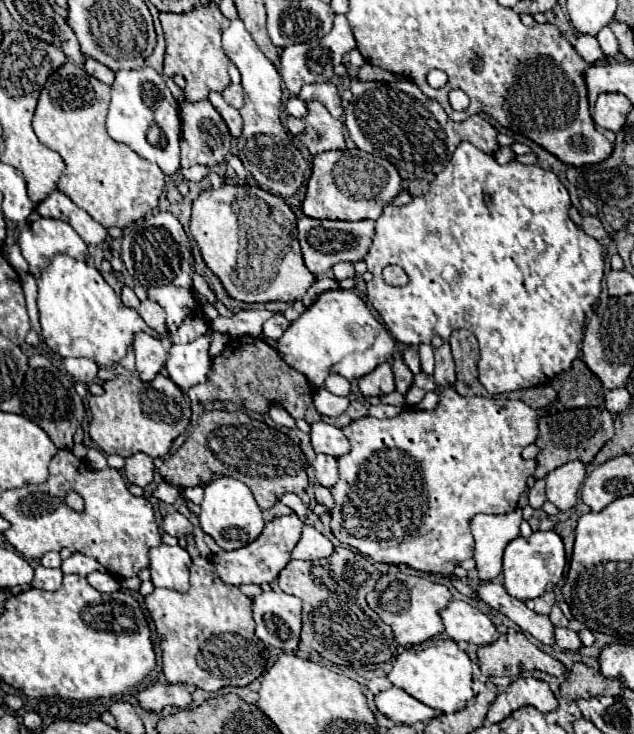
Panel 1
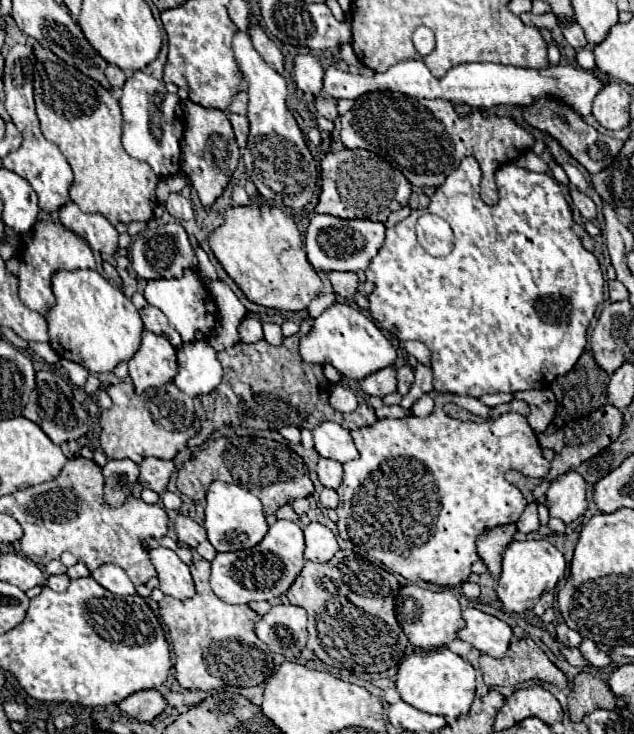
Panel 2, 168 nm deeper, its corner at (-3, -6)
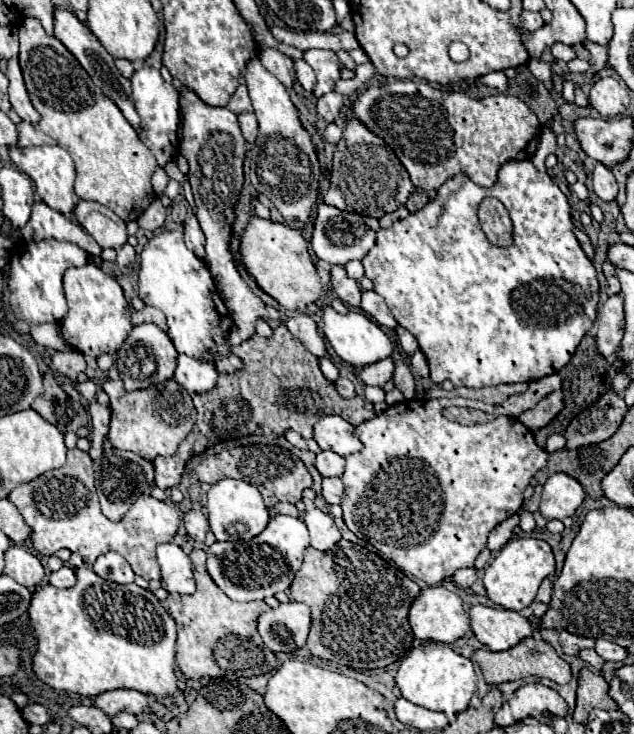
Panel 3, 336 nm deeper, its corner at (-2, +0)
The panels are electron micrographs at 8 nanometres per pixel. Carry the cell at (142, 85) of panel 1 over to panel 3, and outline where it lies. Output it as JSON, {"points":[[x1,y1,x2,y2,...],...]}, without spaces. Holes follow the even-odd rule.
{"points":[[142,65,140,69,136,69,130,81,132,81,132,97,134,97,136,111,142,117,140,139,152,151,158,165,164,167,168,161,176,159,176,151,178,151,178,127,180,127,178,91,172,87,172,83,166,83,160,77,158,69,150,65]]}

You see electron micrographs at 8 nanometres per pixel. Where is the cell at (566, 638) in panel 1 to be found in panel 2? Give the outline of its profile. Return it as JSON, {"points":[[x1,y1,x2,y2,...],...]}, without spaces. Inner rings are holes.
{"points":[[583,639,583,643,579,645,579,651,595,667,605,667,611,663,611,657,603,649,599,649,591,639]]}

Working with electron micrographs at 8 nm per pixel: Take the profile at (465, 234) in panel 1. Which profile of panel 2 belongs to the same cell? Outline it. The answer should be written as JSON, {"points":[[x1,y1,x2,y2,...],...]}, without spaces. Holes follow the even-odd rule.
{"points":[[465,157,459,167,445,179,443,185,437,187,435,195,431,197,429,207,425,209,427,213,435,213,441,219,445,219,451,229,453,229,453,251,443,257,431,257,419,243,417,243,417,235,415,235,415,223,417,219,423,215,421,211,413,211,407,219,403,219,401,223,397,223,395,227,387,229,387,237,383,247,379,249,379,253,375,255,375,259,371,261,371,265,365,269,365,275,369,281,375,283,375,291,367,297,369,299,369,311,373,315,373,319,381,325,383,331,393,333,399,341,421,341,429,347,431,355,433,355,433,387,439,393,455,393,455,395,467,395,467,397,481,397,481,395,495,395,495,393,509,393,515,395,517,391,527,391,527,389,549,389,551,383,555,381,555,377,565,375,573,369,573,365,577,363,577,359,581,357,585,343,587,343,587,327,589,321,595,315,597,305,603,301,603,273,601,273,601,265,597,261,597,257,587,251,581,243,581,239,575,235,571,221,571,207,559,187,559,183,547,175,547,173,533,173,527,169,519,169,515,165,503,165,499,167,499,171,495,173,495,183,499,189,499,203,497,205,485,205,479,197,479,183,481,183,481,169,475,157]]}

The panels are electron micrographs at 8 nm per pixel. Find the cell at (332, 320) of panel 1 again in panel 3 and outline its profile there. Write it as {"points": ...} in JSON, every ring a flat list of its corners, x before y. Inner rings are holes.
{"points":[[326,307,322,321,324,321,324,337,328,339,332,349,340,355,340,359,344,359,346,363,350,363,358,369,366,367,370,363,376,363,380,359,386,359,392,353,392,343,386,337,386,333,362,311,352,309,348,315,340,315,332,307]]}

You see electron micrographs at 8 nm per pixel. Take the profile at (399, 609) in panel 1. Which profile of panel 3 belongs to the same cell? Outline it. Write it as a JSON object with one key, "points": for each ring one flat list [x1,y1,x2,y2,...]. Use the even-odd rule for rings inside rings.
{"points":[[446,587,422,589,418,599,410,607,408,619,410,619,416,639,432,639,432,641,440,641,440,643,454,643,454,641,462,639,466,635,466,631,470,629,470,617,462,607,462,599,456,593,448,591]]}

